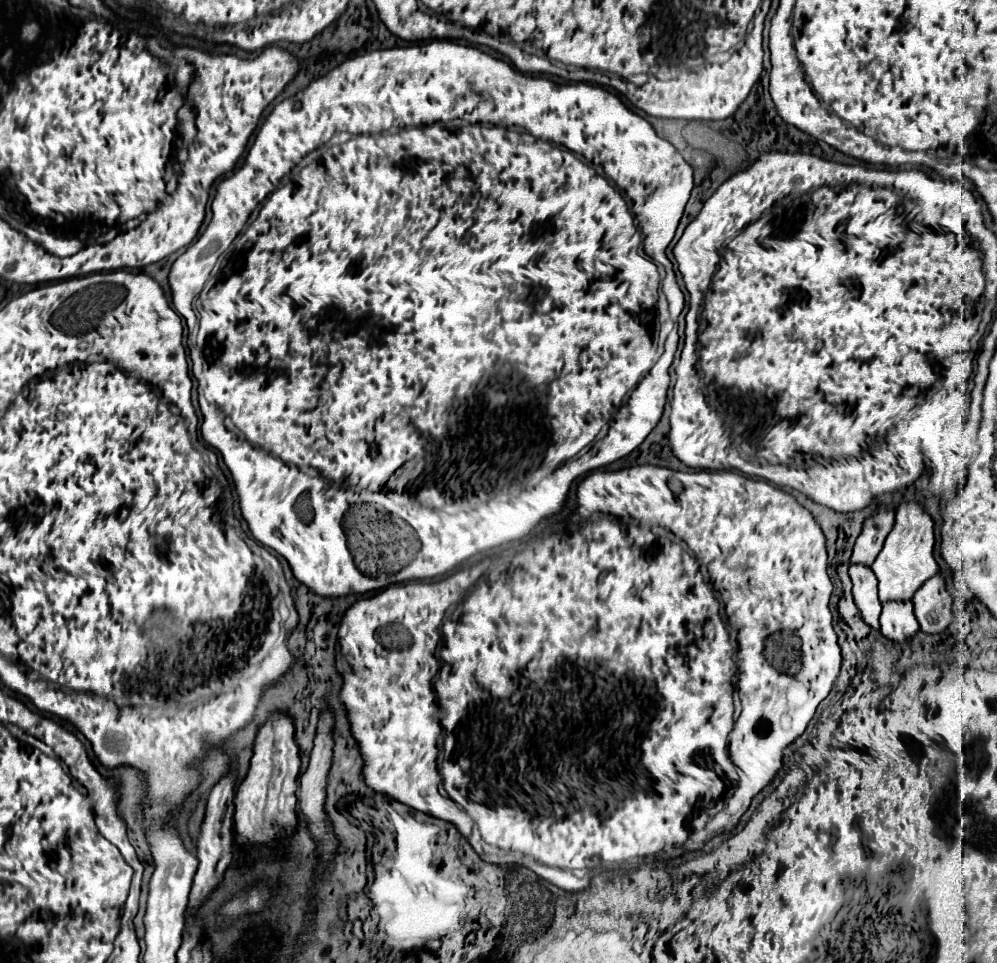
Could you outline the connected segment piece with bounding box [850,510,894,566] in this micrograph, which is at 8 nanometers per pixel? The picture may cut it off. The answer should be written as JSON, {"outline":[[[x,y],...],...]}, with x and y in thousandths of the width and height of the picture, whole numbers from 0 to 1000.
{"outline":[[[885,530],[877,536],[873,536],[867,542],[865,555],[861,557],[859,565],[857,565],[857,573],[853,579],[853,586],[865,586],[865,588],[873,588],[879,577],[885,571],[885,565],[891,557],[891,552],[897,546],[897,530]]]}

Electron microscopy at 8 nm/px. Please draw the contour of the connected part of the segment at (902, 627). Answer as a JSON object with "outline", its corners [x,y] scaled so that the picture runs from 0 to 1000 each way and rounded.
{"outline":[[[915,625],[911,627],[887,627],[883,638],[883,650],[887,663],[895,667],[909,667],[921,658],[921,644],[915,636]]]}

